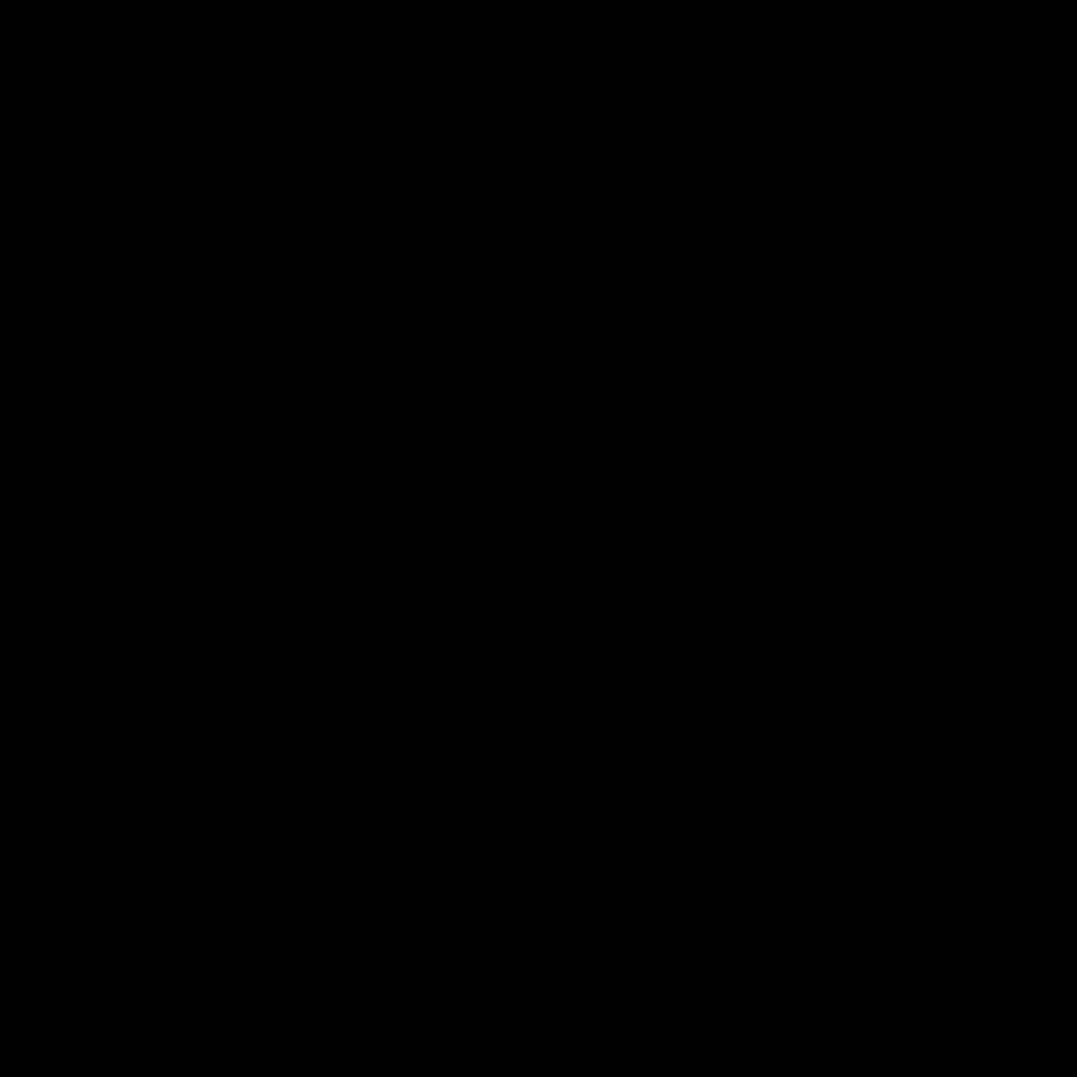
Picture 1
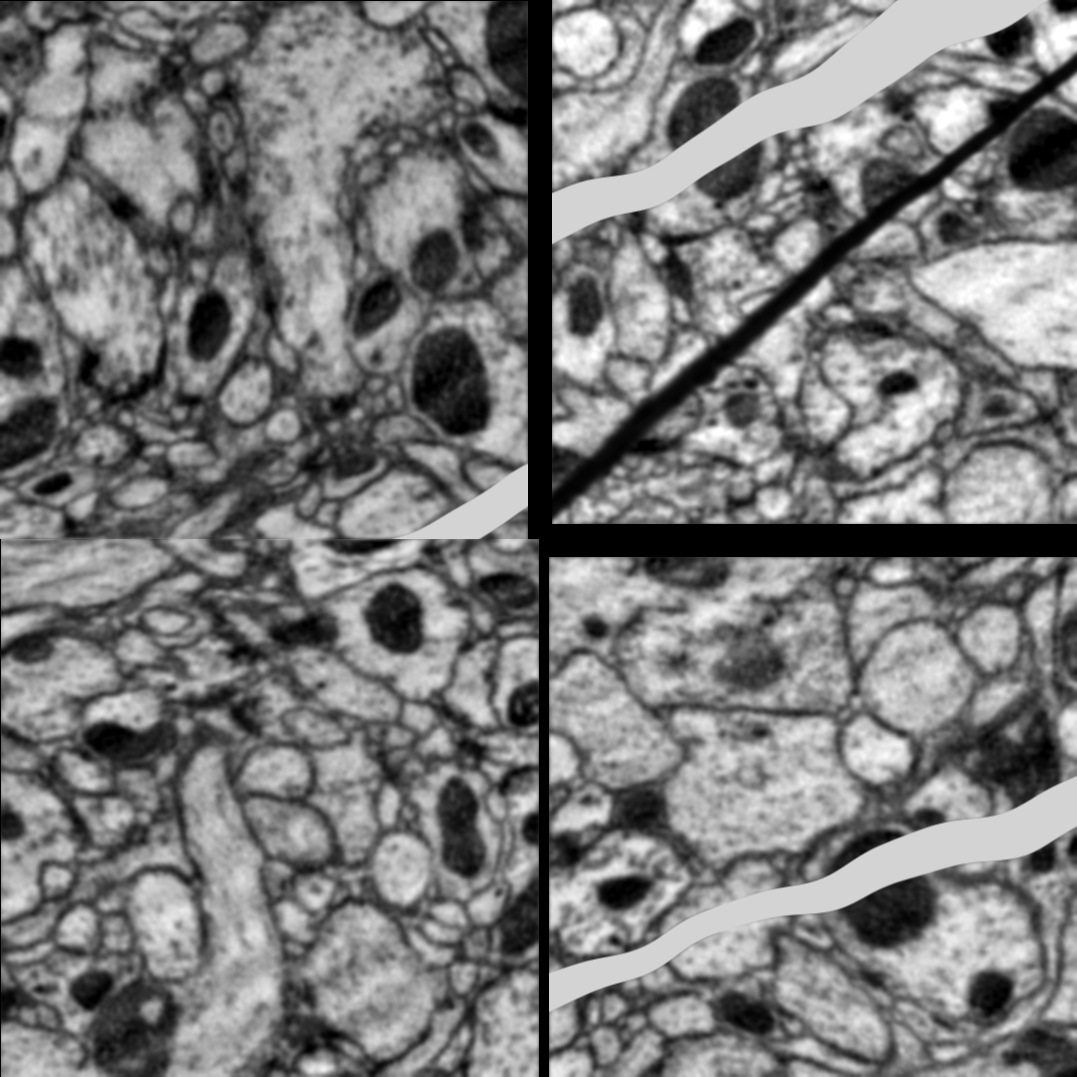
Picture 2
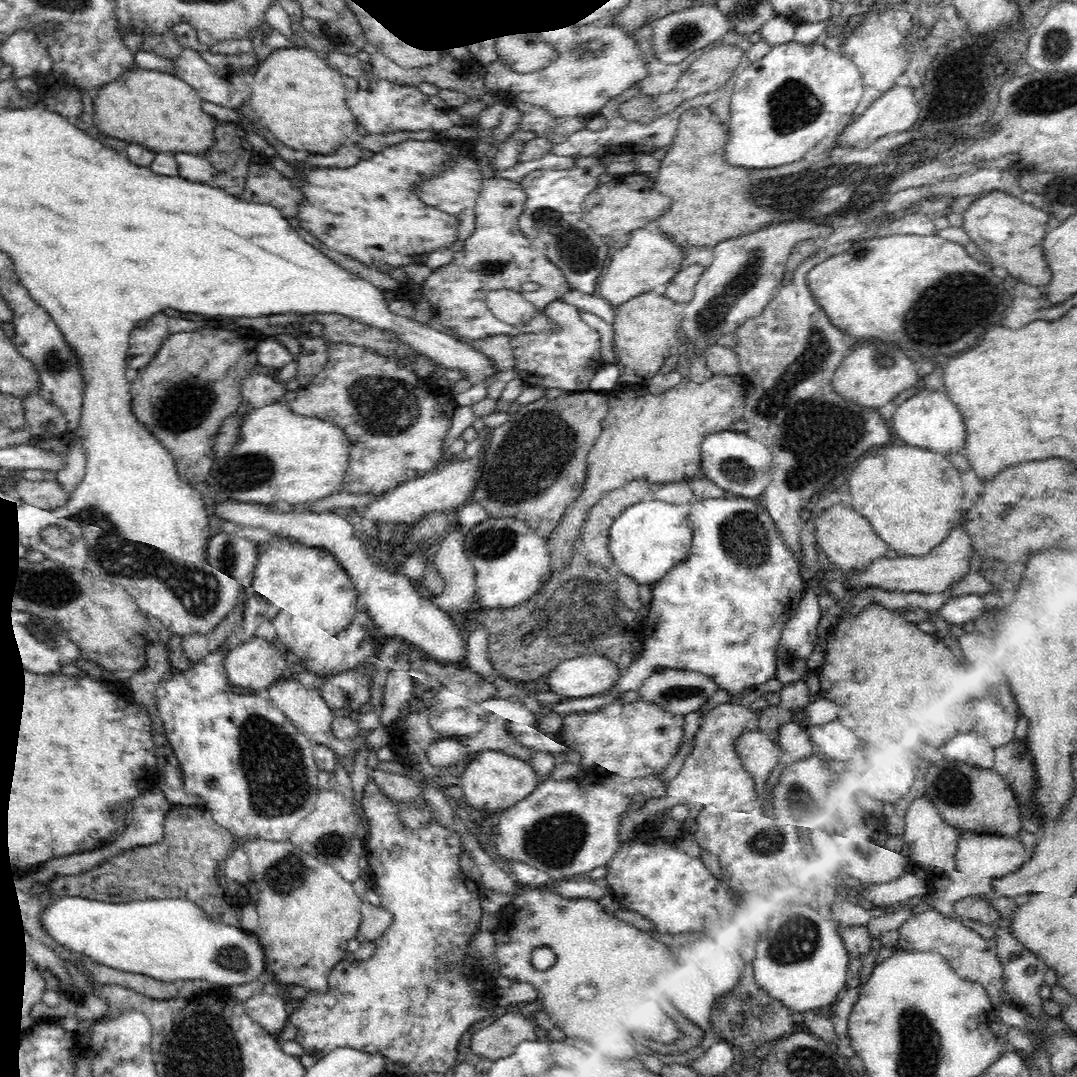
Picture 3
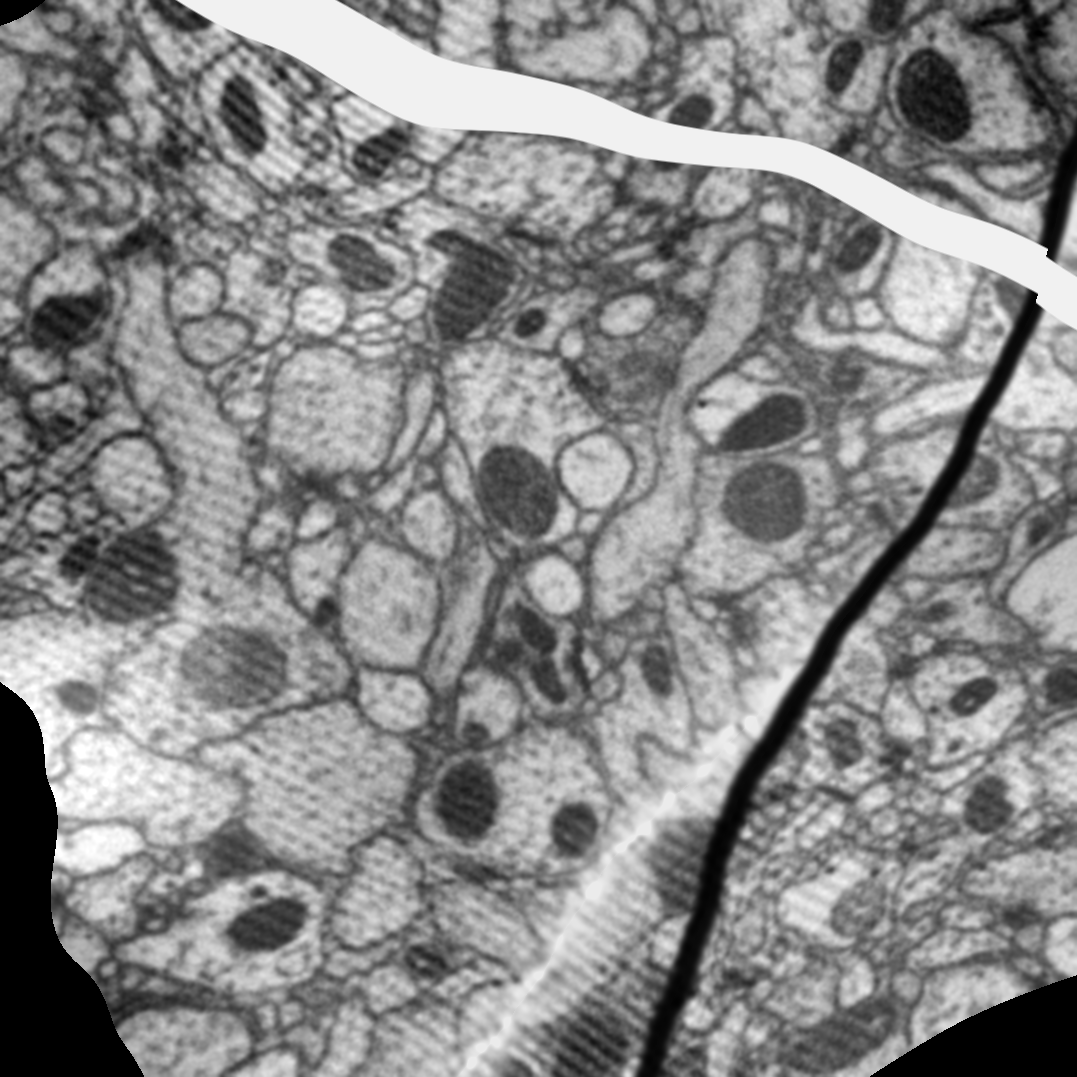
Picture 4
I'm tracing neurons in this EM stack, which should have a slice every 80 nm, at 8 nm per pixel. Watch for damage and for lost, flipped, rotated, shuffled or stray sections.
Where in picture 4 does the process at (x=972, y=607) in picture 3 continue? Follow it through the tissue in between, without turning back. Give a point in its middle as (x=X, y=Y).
(x=316, y=518)

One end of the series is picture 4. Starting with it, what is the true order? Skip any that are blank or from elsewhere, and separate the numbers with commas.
4, 2, 3

